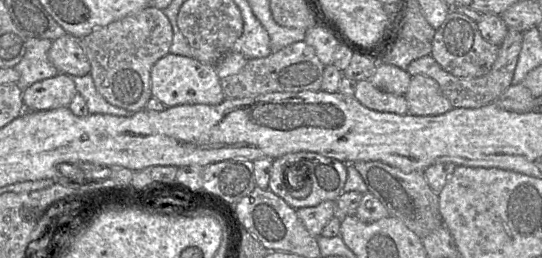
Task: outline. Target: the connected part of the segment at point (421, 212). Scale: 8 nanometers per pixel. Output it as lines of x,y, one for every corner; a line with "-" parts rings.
356,161
351,164
360,173
368,192
386,207
389,216
401,220
421,239
443,224
438,194
429,186
423,172
404,172
381,161

